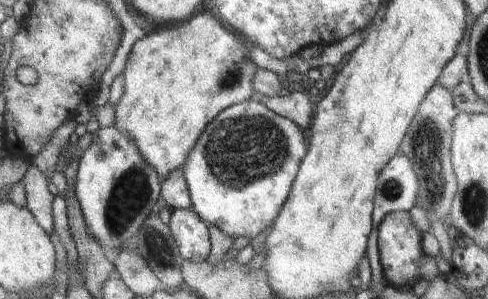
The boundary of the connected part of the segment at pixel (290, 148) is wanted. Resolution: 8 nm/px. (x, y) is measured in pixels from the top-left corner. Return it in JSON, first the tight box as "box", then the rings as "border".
{"box":[182,100,307,239],"border":[[[246,100],[224,110],[192,150],[187,165],[182,167],[189,185],[193,210],[208,224],[214,225],[231,239],[235,237],[258,237],[279,218],[286,203],[296,175],[298,165],[307,155],[304,137],[297,125],[280,117],[261,102]]]}

